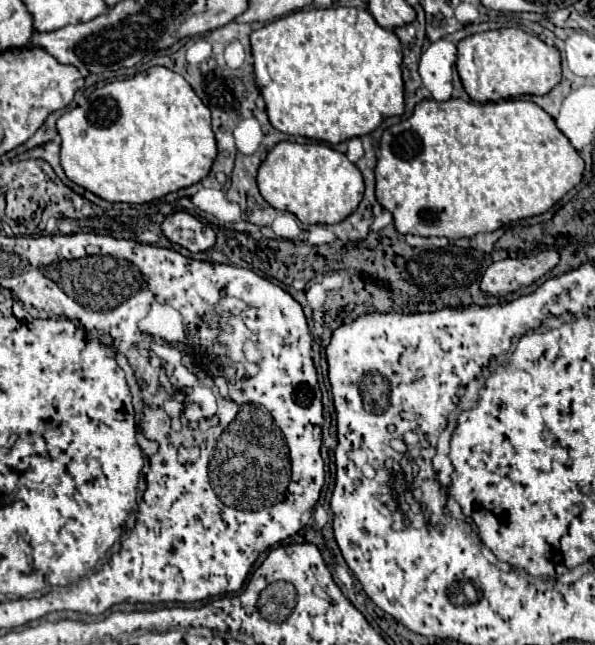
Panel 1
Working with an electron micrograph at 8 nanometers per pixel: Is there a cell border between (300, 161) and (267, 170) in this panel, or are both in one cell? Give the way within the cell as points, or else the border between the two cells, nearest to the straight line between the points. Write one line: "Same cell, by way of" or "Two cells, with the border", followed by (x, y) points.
Same cell, by way of (283, 166)

